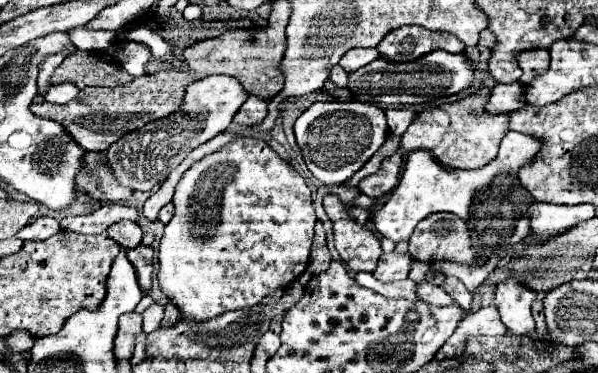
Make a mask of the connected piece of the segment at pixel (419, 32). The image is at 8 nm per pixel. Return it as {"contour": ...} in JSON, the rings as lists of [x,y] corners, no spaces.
{"contour":[[[399,27],[399,31],[391,31],[383,43],[379,43],[381,57],[391,61],[411,61],[427,51],[445,49],[449,53],[463,53],[465,45],[451,33],[431,31],[423,27]]]}

